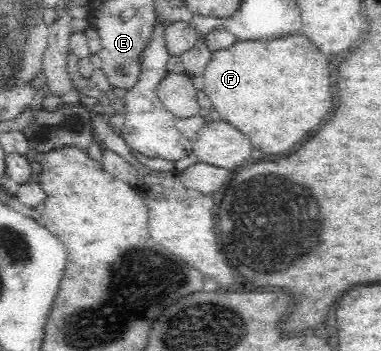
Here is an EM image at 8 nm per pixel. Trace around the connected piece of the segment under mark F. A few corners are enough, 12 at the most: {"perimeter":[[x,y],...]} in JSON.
{"perimeter":[[303,34],[217,51],[201,81],[222,121],[289,155],[333,109]]}

